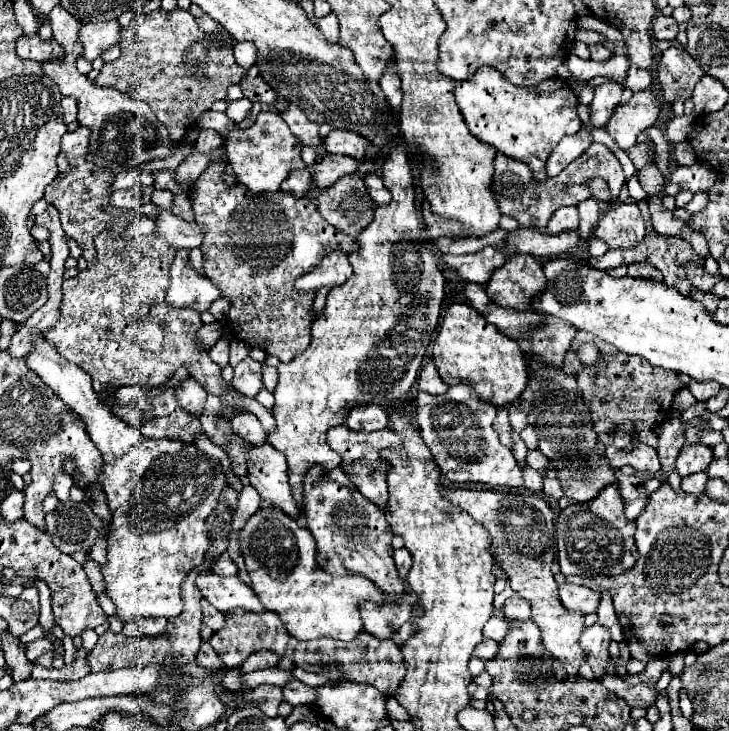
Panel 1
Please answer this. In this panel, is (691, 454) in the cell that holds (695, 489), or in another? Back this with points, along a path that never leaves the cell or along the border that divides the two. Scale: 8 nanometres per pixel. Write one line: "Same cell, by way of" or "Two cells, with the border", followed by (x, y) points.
Two cells, with the border (681, 477), (686, 477), (686, 475), (691, 475), (692, 473), (697, 472), (707, 472)

